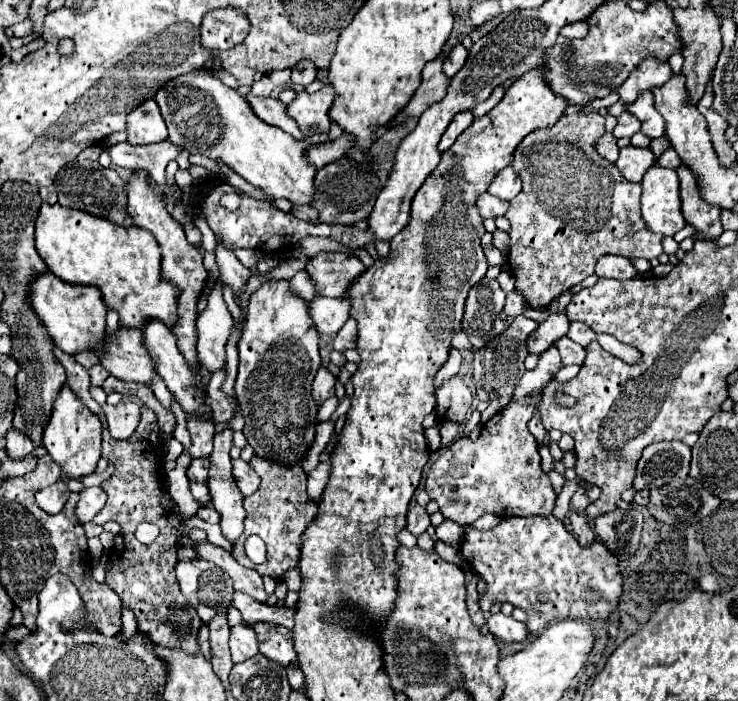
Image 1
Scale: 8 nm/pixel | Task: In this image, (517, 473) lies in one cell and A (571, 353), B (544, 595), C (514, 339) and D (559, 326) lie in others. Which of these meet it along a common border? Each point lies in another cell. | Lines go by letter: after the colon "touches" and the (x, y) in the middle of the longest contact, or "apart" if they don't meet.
A: touches (559, 353)
B: touches (527, 516)
C: touches (513, 390)
D: touches (547, 348)

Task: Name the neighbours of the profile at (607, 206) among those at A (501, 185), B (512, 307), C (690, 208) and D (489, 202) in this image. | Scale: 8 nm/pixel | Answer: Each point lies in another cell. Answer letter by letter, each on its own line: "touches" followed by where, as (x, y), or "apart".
A: touches (520, 180)
B: touches (523, 297)
C: apart
D: touches (508, 208)

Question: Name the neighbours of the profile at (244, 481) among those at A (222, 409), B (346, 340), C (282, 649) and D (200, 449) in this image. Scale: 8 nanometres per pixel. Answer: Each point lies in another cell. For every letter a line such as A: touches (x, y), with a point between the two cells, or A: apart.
A: apart
B: apart
C: apart
D: apart

